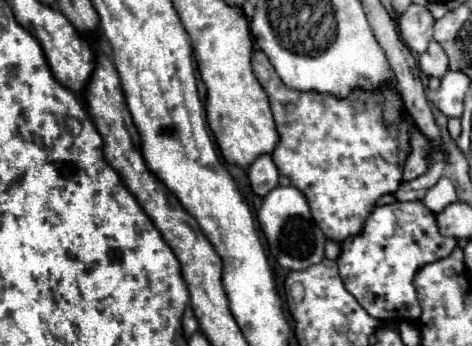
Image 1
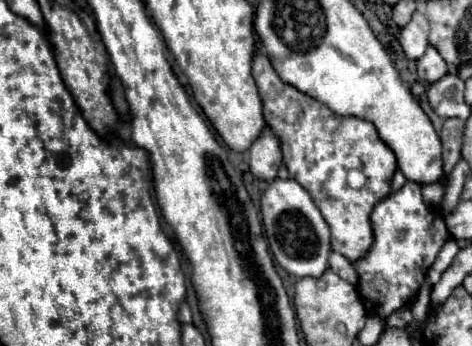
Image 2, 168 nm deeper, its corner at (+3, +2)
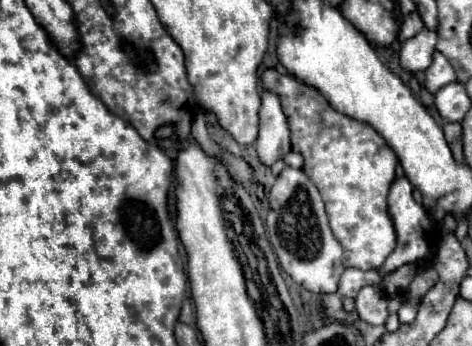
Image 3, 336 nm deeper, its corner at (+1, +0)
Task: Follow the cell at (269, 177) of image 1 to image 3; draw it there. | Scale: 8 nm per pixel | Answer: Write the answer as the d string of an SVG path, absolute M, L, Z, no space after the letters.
M262 93L260 107L260 133L256 139L256 153L262 165L272 167L290 151L290 131L286 115L282 113L280 101L274 93Z

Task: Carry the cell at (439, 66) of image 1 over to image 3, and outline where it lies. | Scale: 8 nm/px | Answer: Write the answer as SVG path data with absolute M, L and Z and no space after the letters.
M434 51L432 65L426 69L426 83L424 83L426 89L430 93L436 93L440 87L444 87L452 81L456 81L454 67L450 65L450 61L440 51Z

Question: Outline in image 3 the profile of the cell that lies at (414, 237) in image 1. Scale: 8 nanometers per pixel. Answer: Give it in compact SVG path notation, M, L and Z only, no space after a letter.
M406 177L396 179L392 183L390 193L388 193L388 213L392 217L394 231L396 231L396 247L388 255L388 259L384 261L384 265L378 269L378 273L386 275L386 273L396 271L402 265L434 259L434 255L438 253L438 243L442 239L442 231L440 231L438 223L428 215L428 211L424 209L424 205L420 205L420 203L414 201L414 197L412 197L412 185L410 185L410 181Z

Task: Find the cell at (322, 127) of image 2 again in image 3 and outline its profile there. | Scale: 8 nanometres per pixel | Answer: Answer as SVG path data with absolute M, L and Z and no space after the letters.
M274 67L266 69L262 73L262 87L274 95L280 97L284 115L290 125L290 139L292 139L292 151L300 153L304 157L302 171L308 175L308 179L318 187L322 201L326 203L326 213L330 219L330 227L334 237L344 249L342 263L344 267L356 267L356 269L378 269L388 253L396 247L396 233L388 215L386 197L388 189L394 181L394 167L398 163L394 151L386 145L386 141L368 125L354 121L338 111L334 111L328 101L312 87L300 83L292 75L282 75Z

